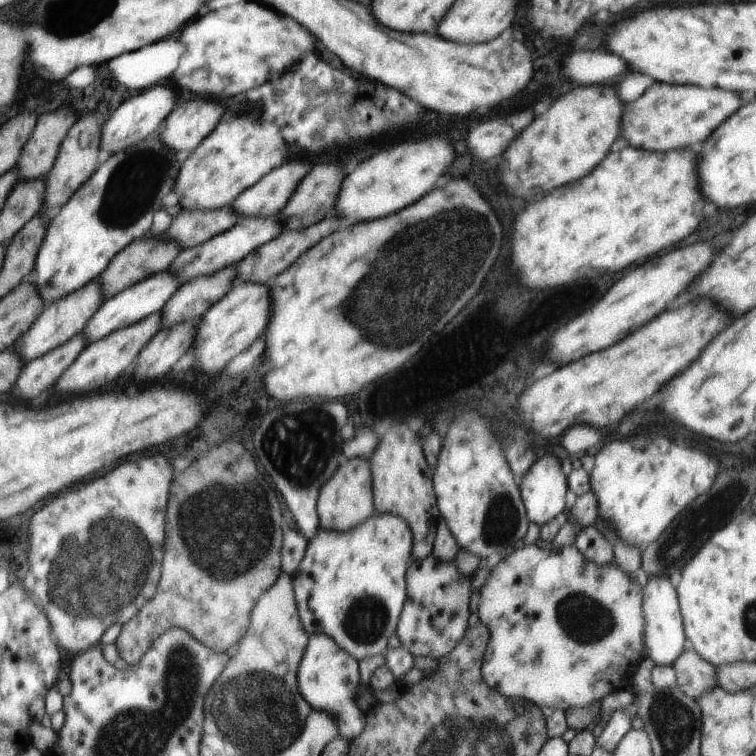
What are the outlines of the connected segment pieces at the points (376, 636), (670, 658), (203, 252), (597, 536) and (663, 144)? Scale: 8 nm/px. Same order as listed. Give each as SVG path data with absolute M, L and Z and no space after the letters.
M372 513L364 522L347 531L319 527L309 540L307 551L292 575L297 609L309 636L324 633L356 660L383 653L388 638L397 632L403 604L406 602L406 573L413 559L413 532L401 516Z
M652 575L643 586L643 598L646 654L655 665L672 666L687 645L677 590L668 577Z
M278 215L271 217L244 217L224 233L220 233L198 246L184 249L168 269L175 275L178 272L182 282L192 280L197 276L214 274L217 270L222 270L228 265L236 266L248 254L280 236L284 229L285 222Z
M594 525L581 528L577 532L575 545L589 561L598 563L600 567L614 562L612 543L609 543Z
M652 84L638 100L626 104L622 138L626 138L630 146L654 152L680 150L700 144L740 108L740 98L742 96L738 90L722 90L722 88L708 90L700 86Z

